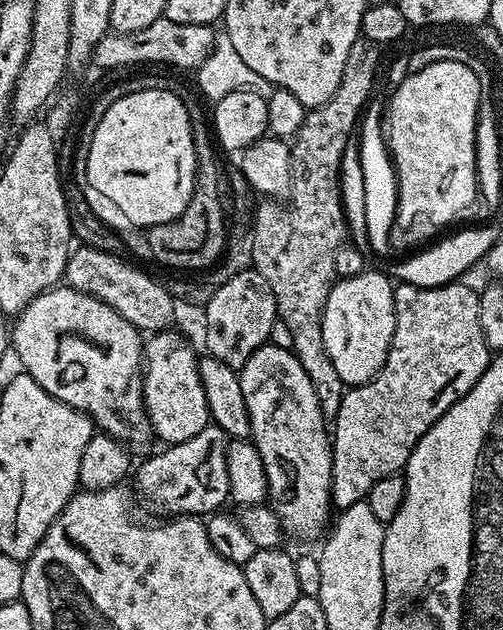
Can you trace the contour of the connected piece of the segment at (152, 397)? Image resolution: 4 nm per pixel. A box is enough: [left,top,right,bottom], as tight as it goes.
[145,363,212,445]

